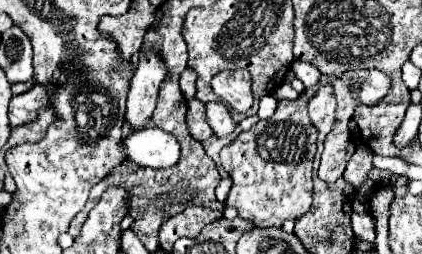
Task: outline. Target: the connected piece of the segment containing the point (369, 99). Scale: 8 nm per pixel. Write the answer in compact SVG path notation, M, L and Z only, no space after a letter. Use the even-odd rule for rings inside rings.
M375 68L348 70L343 76L347 76L347 74L349 74L351 81L359 82L361 88L357 92L357 100L361 100L361 102L377 104L389 92L389 78Z

